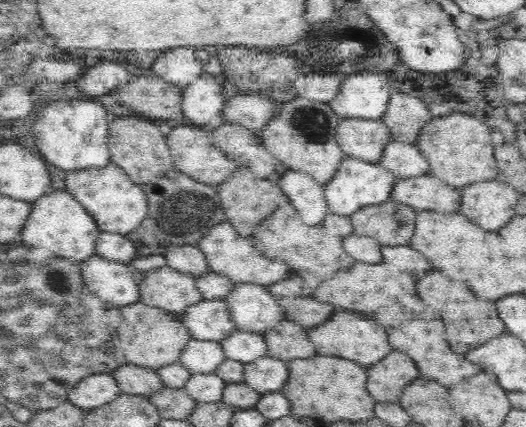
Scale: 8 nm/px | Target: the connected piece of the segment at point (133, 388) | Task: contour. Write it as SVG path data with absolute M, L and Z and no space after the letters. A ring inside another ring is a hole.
M128 364L120 366L111 373L122 394L151 396L155 391L165 387L156 370L140 365Z

